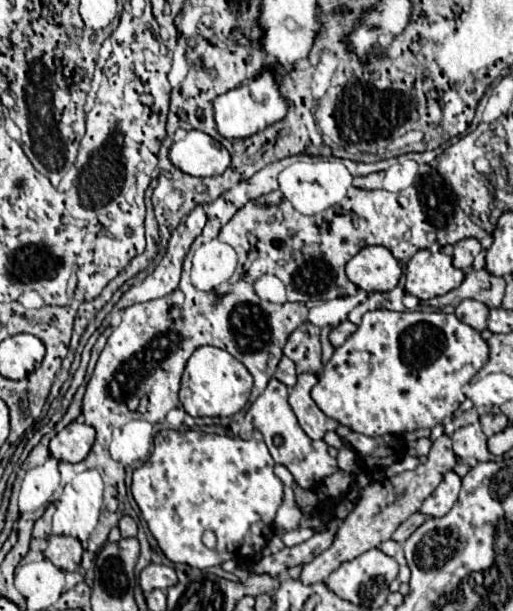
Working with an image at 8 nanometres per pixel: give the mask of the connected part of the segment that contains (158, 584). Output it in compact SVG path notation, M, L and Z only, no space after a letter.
M149 564L141 576L139 576L141 588L143 592L151 592L151 590L169 590L173 584L177 584L177 574L175 568L165 566L165 564Z

